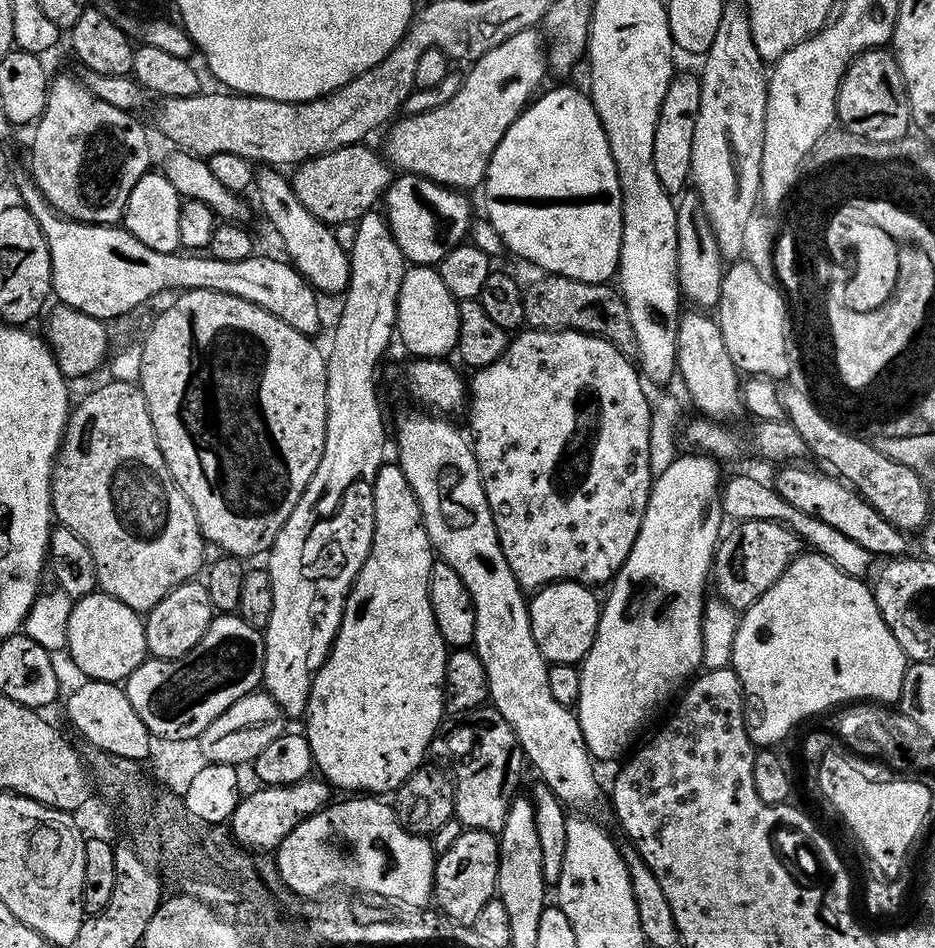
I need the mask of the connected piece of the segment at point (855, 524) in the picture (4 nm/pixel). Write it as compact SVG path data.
M804 466L781 467L784 469L776 476L775 490L786 502L802 510L804 514L834 526L834 529L840 530L851 541L871 552L873 557L899 558L909 551L909 537L890 522L886 522L886 518L882 518L882 514L878 514L874 506L866 503L855 488L827 471L815 472L812 468L800 467Z

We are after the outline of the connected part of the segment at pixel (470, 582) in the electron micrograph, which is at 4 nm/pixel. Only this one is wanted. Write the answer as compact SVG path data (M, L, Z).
M428 410L419 411L404 412L397 418L395 459L406 474L406 482L410 482L418 498L424 529L435 555L443 563L449 564L454 574L458 574L458 578L466 582L466 590L470 590L470 598L474 602L472 644L475 654L485 667L488 679L487 699L491 707L495 708L498 714L502 714L506 722L510 722L527 763L536 767L535 775L544 780L546 786L550 786L550 790L554 790L556 797L569 809L588 810L584 808L590 807L600 796L600 784L596 781L595 770L592 769L594 757L582 738L582 726L575 711L572 708L564 708L562 702L554 702L550 694L550 665L544 659L542 650L538 650L538 642L534 642L534 634L530 630L525 589L521 588L514 578L514 570L510 570L506 554L502 554L502 546L498 542L494 518L486 502L476 454L472 451L469 437L463 431L460 433L448 421L451 419Z

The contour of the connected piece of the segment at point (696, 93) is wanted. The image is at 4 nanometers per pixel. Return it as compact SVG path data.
M673 75L670 86L666 90L666 98L662 98L662 110L658 114L658 126L654 130L654 171L658 173L658 182L667 192L680 194L689 187L692 175L692 151L694 150L694 122L698 122L698 102L700 101L700 77Z

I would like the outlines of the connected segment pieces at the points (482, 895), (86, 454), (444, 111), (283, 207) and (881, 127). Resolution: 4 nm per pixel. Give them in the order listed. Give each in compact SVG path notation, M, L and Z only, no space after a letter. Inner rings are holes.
M467 829L450 850L436 857L436 882L434 904L444 911L443 915L462 925L471 925L478 918L482 906L496 896L498 882L498 862L500 861L500 841L497 833Z
M109 379L107 383L101 388L94 389L77 408L75 405L71 409L68 425L64 427L64 440L60 443L60 450L56 453L52 466L52 515L59 523L74 530L74 534L78 534L78 538L82 538L82 542L86 542L86 547L90 550L90 558L94 558L94 570L99 591L106 593L107 596L118 598L118 602L130 606L135 612L147 614L155 604L162 602L162 598L166 598L166 594L170 594L173 588L193 579L205 567L203 562L205 538L200 532L198 518L194 514L194 506L190 506L186 494L182 494L182 490L174 482L174 478L162 458L162 450L156 441L156 431L152 425L148 403L139 383L132 384L114 379Z
M535 27L522 29L477 60L471 61L469 68L472 69L469 70L468 77L463 77L458 94L454 94L450 102L442 102L438 110L430 110L417 116L404 116L387 129L388 137L384 140L382 152L393 169L404 174L425 176L427 180L457 190L479 189L483 185L484 175L498 142L502 142L506 130L510 130L510 126L537 95L536 87L544 72L546 73L546 49L541 33Z
M274 168L259 169L254 176L254 188L258 190L260 208L270 222L287 253L287 259L295 265L317 293L339 297L347 292L350 282L349 253L338 245L333 229L314 218L298 201L291 183Z
M886 48L872 49L852 60L836 96L839 125L874 142L890 142L909 135L912 128L908 91L895 55Z

